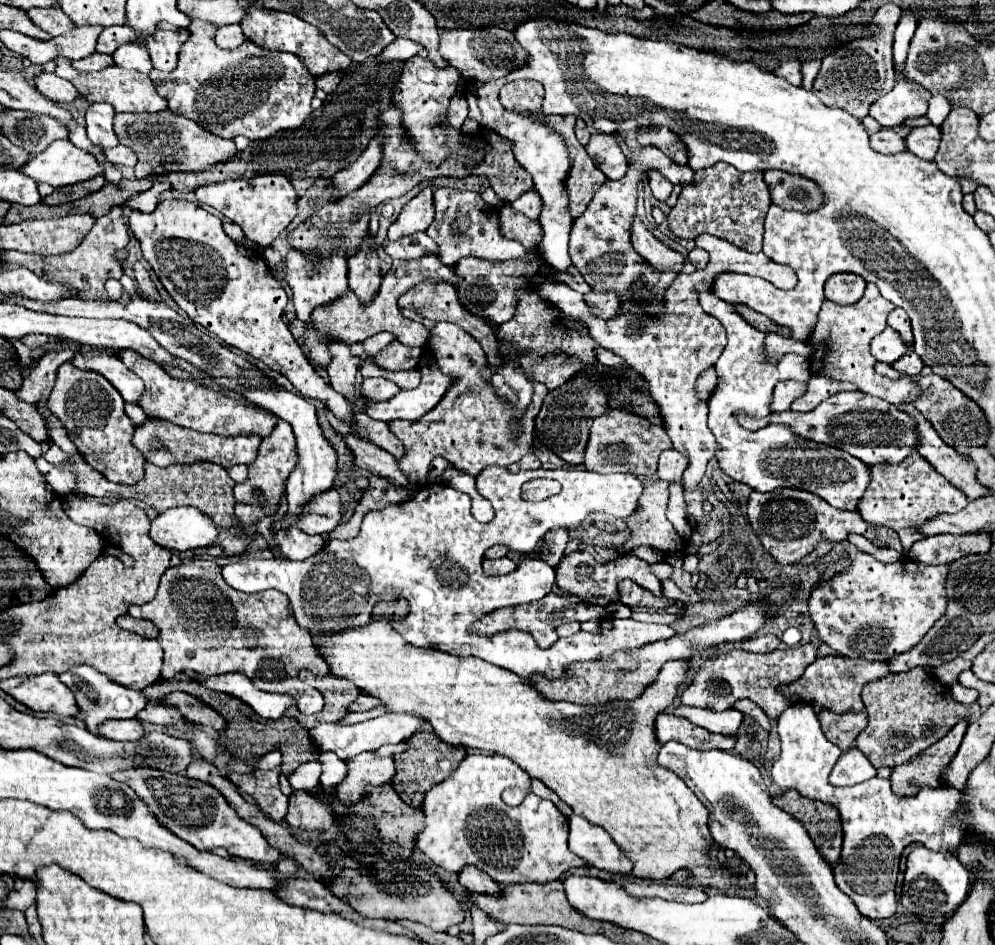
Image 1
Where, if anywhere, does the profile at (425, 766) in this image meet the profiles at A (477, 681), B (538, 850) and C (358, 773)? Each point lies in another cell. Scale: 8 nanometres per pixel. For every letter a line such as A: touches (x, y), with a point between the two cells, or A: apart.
A: touches (447, 742)
B: touches (443, 780)
C: touches (394, 768)

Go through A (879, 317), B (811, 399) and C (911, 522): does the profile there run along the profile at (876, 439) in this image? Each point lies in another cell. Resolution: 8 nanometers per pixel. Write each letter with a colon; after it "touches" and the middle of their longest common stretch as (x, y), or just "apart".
A: touches (877, 397)
B: touches (824, 400)
C: touches (893, 464)

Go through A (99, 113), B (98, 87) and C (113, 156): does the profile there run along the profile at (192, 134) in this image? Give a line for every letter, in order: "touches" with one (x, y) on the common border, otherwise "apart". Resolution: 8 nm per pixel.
A: touches (113, 129)
B: touches (142, 112)
C: touches (132, 150)

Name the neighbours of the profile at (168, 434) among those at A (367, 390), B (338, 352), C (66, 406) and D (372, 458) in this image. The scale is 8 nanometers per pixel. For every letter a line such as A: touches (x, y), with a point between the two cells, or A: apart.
A: apart
B: apart
C: touches (135, 446)
D: apart

